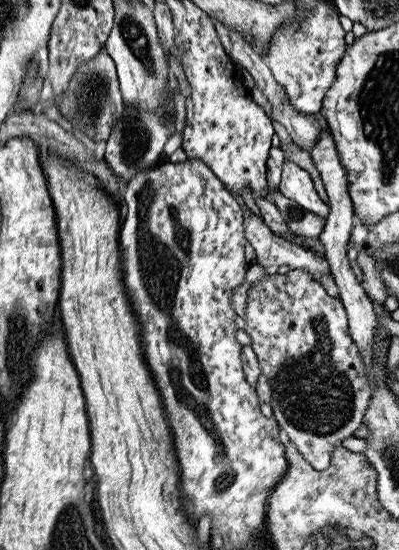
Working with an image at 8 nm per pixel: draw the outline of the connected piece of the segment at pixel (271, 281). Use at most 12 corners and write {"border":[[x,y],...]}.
{"border":[[265,271],[245,333],[283,435],[313,469],[365,421],[343,301]]}

